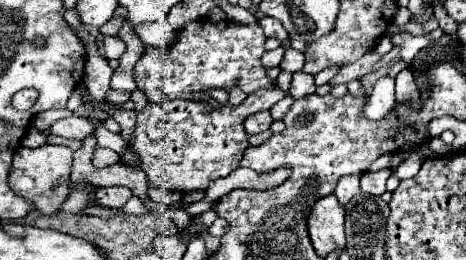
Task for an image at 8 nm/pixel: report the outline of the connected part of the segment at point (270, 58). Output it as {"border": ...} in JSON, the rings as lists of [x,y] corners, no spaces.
{"border":[[[277,47],[277,49],[273,49],[273,51],[265,51],[263,57],[261,57],[261,63],[263,63],[267,69],[269,69],[269,67],[277,67],[277,65],[281,63],[283,53],[285,53],[283,47]]]}

